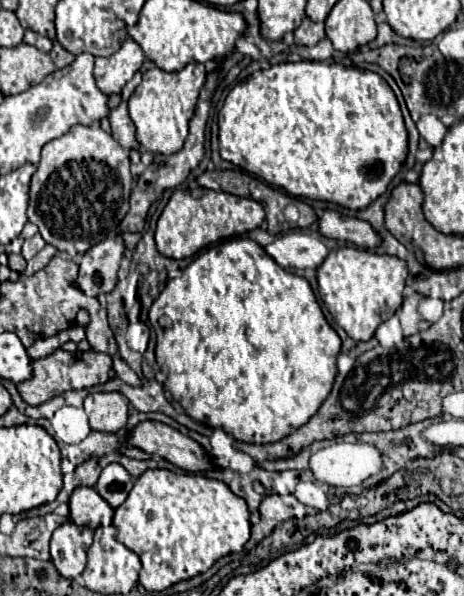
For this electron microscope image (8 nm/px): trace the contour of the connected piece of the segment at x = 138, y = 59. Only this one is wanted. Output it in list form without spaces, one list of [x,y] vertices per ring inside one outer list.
[[[126,40],[118,52],[108,58],[96,58],[94,80],[104,94],[120,94],[144,62],[144,52],[134,40]]]

